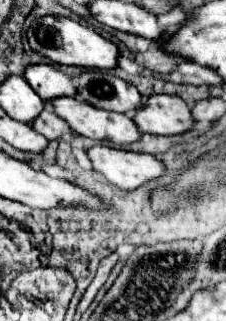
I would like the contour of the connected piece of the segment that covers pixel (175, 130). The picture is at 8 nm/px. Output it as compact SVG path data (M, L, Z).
M171 94L149 96L149 100L135 110L133 122L141 132L173 136L189 130L193 126L189 106Z

